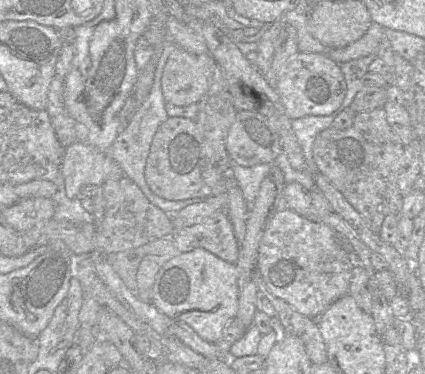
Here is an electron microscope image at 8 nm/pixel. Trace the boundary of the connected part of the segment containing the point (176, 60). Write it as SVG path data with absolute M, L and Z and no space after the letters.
M175 46L161 76L161 90L166 103L176 106L198 103L209 88L214 64L209 53L191 54Z

